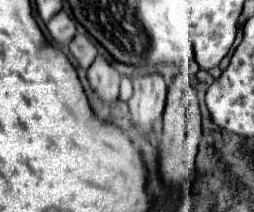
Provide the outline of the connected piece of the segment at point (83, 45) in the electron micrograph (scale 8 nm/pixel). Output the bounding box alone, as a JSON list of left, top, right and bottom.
[70,33,98,67]

